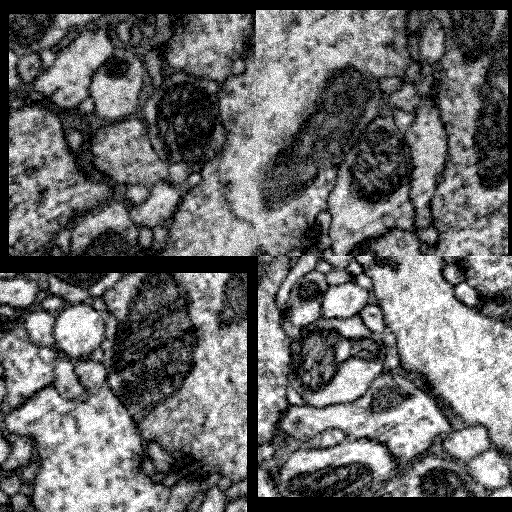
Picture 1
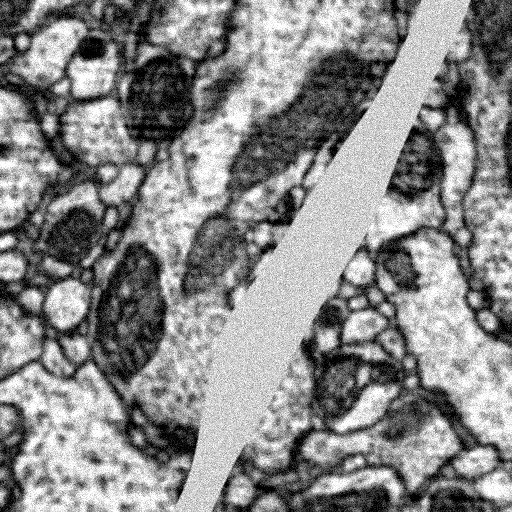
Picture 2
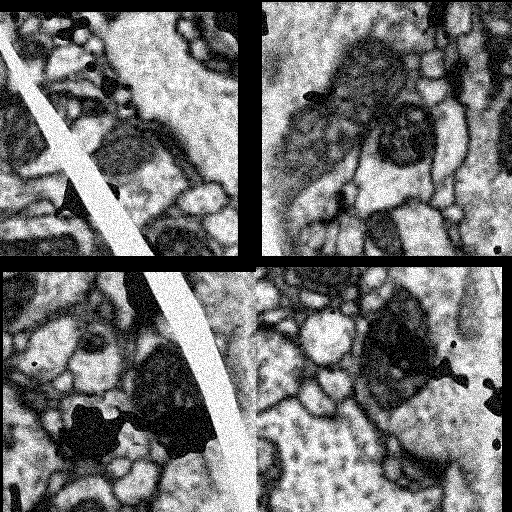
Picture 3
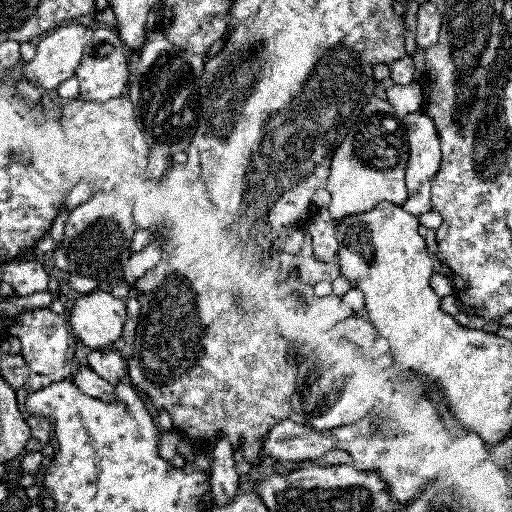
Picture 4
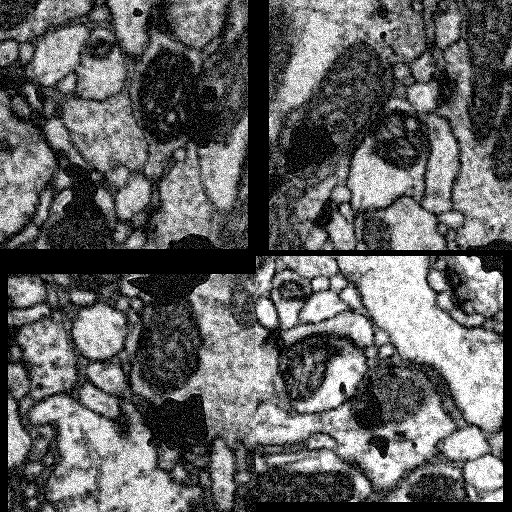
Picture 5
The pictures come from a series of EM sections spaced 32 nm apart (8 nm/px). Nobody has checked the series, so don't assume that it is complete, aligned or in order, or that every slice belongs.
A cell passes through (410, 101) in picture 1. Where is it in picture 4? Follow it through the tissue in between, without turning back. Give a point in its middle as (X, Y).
(402, 71)

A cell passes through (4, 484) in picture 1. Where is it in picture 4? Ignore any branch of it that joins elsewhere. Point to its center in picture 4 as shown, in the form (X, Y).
(30, 465)

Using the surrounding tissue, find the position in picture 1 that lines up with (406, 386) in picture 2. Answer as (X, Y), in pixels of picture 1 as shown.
(388, 363)

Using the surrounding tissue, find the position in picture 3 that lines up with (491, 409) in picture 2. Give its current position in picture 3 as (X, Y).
(212, 145)

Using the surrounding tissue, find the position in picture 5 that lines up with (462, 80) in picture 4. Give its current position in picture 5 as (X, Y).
(482, 80)

